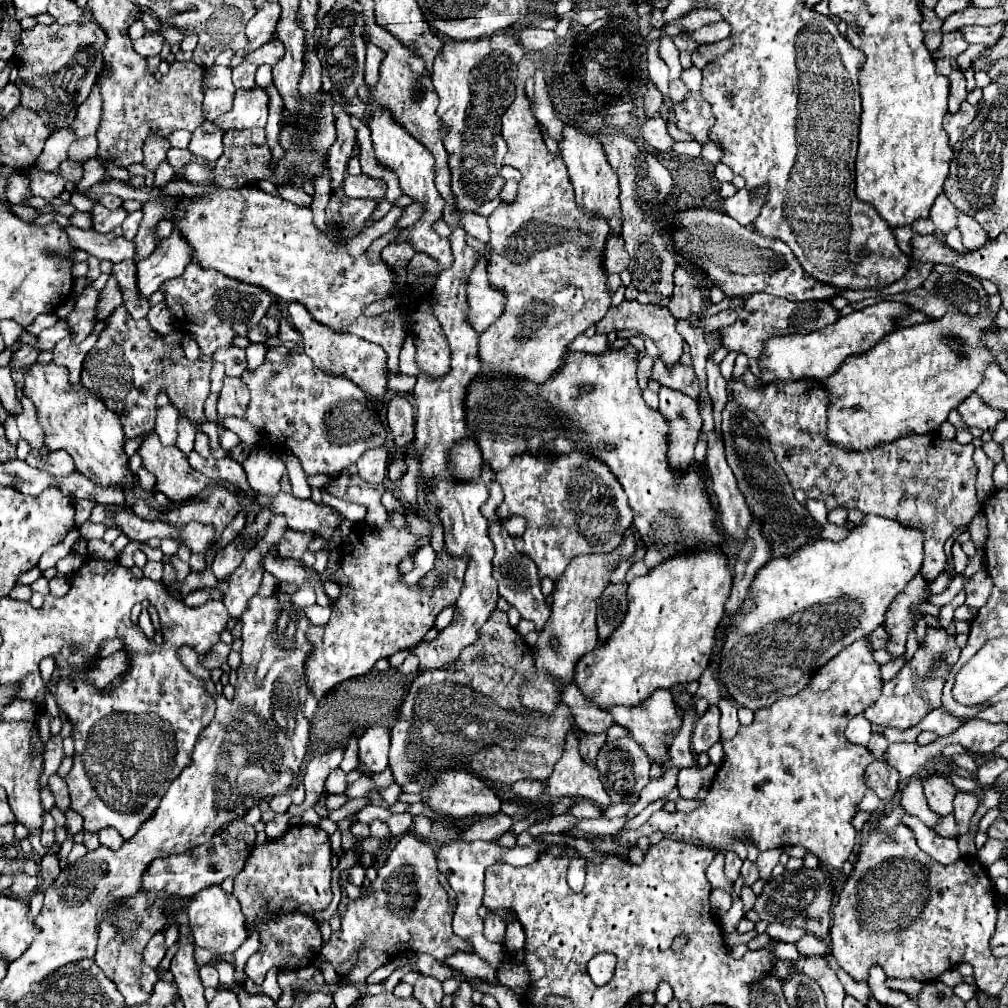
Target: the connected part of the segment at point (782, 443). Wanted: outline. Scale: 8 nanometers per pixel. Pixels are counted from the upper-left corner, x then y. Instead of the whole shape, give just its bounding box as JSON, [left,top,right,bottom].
[734,380,980,582]

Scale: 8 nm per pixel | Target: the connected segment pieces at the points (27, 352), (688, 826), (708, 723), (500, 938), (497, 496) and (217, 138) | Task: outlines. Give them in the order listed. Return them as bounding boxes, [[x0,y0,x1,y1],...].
[[10,344,40,390],[588,638,884,872],[692,706,720,752],[484,914,506,944],[482,464,552,632],[188,120,224,162]]

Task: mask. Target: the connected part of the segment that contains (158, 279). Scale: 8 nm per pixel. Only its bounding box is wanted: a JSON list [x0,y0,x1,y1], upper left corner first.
[138,228,192,298]

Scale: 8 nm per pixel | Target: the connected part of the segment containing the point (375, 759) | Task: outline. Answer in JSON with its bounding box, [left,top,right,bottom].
[358,724,390,772]

